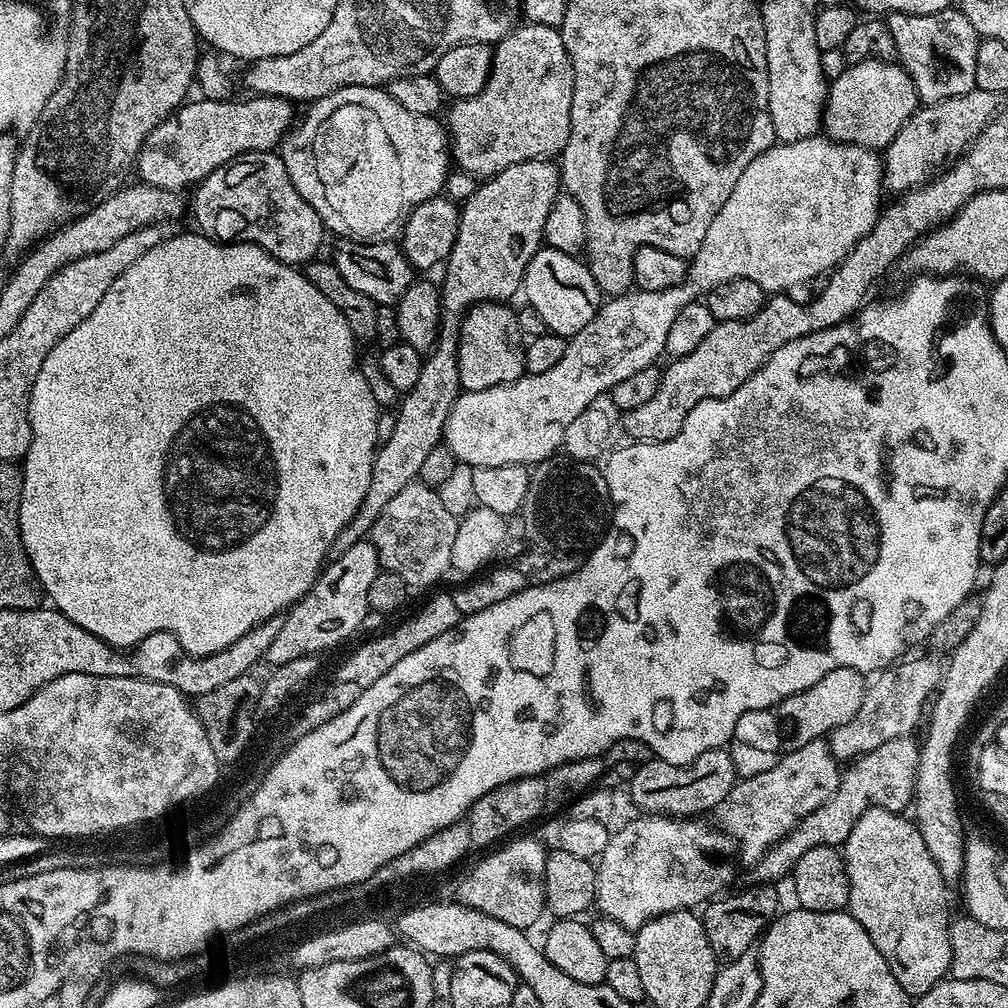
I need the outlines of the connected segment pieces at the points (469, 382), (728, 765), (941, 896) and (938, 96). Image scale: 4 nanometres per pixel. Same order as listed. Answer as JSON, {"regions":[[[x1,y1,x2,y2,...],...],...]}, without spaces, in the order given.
{"regions":[[[485,302,473,304,464,314,456,341,458,374,463,391,490,390,492,386,512,384,525,375,526,335,520,329,520,320,515,310,508,307,512,306,504,302]],[[727,747,703,752,689,764,654,759,639,765,633,772,636,772,630,782,633,801,641,813,649,816,696,818,701,815,699,812,711,813,738,782,732,753]],[[885,808,866,810,854,822,854,830,844,839,842,855,848,871,850,898,847,911,870,934,874,946,886,958,898,986,910,998,925,996,935,984,949,975,952,967,950,950,950,915,948,916,949,885,945,884,926,842,922,842,919,827,907,815]],[[956,8,934,14,894,12,887,17,886,23,890,34,894,34,896,60,914,82,917,97,925,105,961,96,976,87,974,66,981,37,977,36,974,26,970,26,966,14]]]}

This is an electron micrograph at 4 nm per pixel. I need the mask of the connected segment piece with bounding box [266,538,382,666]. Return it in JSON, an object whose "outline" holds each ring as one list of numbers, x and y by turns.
{"outline":[[365,538,350,546,350,550,339,553,335,559,316,577,312,589,287,609,282,630,278,630,274,642,270,642,267,663,279,666,294,662,294,658,321,654,327,648,350,639,363,626,364,619,370,616,370,586,382,570,378,550,371,539]]}

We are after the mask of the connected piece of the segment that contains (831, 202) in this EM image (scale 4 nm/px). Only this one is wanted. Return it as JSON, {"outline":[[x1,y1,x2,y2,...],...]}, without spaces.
{"outline":[[823,134,802,138,798,142,790,142,789,144,779,142,773,144,746,168,742,178,738,178,738,186,734,186,730,198,726,198,726,202,714,218,714,222,710,222,710,230,706,230,706,238,702,242,702,246,696,251,695,256,691,257,688,264,686,283,689,289,706,294,714,286,727,280,749,280,750,282,758,282,758,286,762,286,765,293,788,294,793,291,791,288,796,288,799,284,808,284,815,276,822,275,821,277,823,277,825,274,831,273,845,260,857,242,876,225,876,220,882,211,880,192,882,193,883,188,884,162,879,151,863,148,857,144,839,144,837,140,830,140]]}

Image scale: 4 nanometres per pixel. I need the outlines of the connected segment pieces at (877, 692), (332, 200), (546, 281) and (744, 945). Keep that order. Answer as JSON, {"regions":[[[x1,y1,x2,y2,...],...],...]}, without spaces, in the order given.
{"regions":[[[907,660,893,663,883,669,875,677,877,680,873,684,871,681,865,687,862,706,858,706,858,714,854,714,850,722,828,733,826,743,837,761,851,762,857,756,866,755,870,750,878,750,878,746,894,738,912,736,915,733,916,723,919,722,923,712,925,715,926,705,937,691,942,672,928,660]],[[350,86,349,88,339,88,337,92,332,92,311,105,308,117,304,121,297,123,289,131,288,135,280,141,278,145,278,155,286,166,290,174,290,182,294,182,294,190,314,206,314,210,324,221,325,229,329,233,337,232,337,237,345,240,362,240,365,242,388,242,401,235,404,224,408,220,408,215,412,213,422,202,426,202,430,197,437,195,445,187,445,181,448,179,450,167,450,137,443,123,439,124,436,116,419,116,410,114,383,87,377,86]],[[542,246,534,254,524,275,523,295,528,295,534,311,540,315,549,333,571,338,596,316,602,303,602,293,594,282,592,271,583,259,562,254,553,248]],[[760,882,755,886,757,888,748,888,745,892,734,893,733,896,721,895,703,909,702,919,706,938,717,961,727,962,734,958,742,958,742,954,753,951,767,932,769,924,781,911,780,896,772,889,775,887,771,883]]]}

